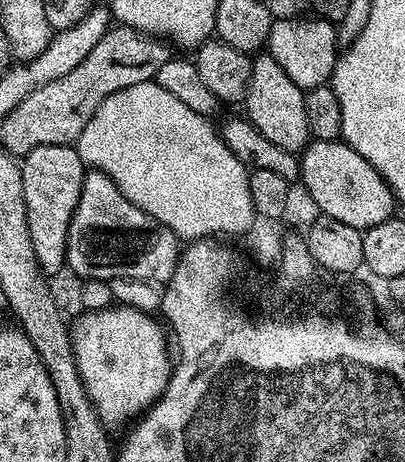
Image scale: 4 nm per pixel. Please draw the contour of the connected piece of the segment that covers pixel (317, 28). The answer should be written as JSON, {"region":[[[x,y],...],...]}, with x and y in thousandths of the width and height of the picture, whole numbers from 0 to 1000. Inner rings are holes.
{"region":[[[689,39],[674,45],[659,110],[696,141],[726,182],[758,199],[802,184],[820,167],[835,123],[835,61],[800,41]]]}

